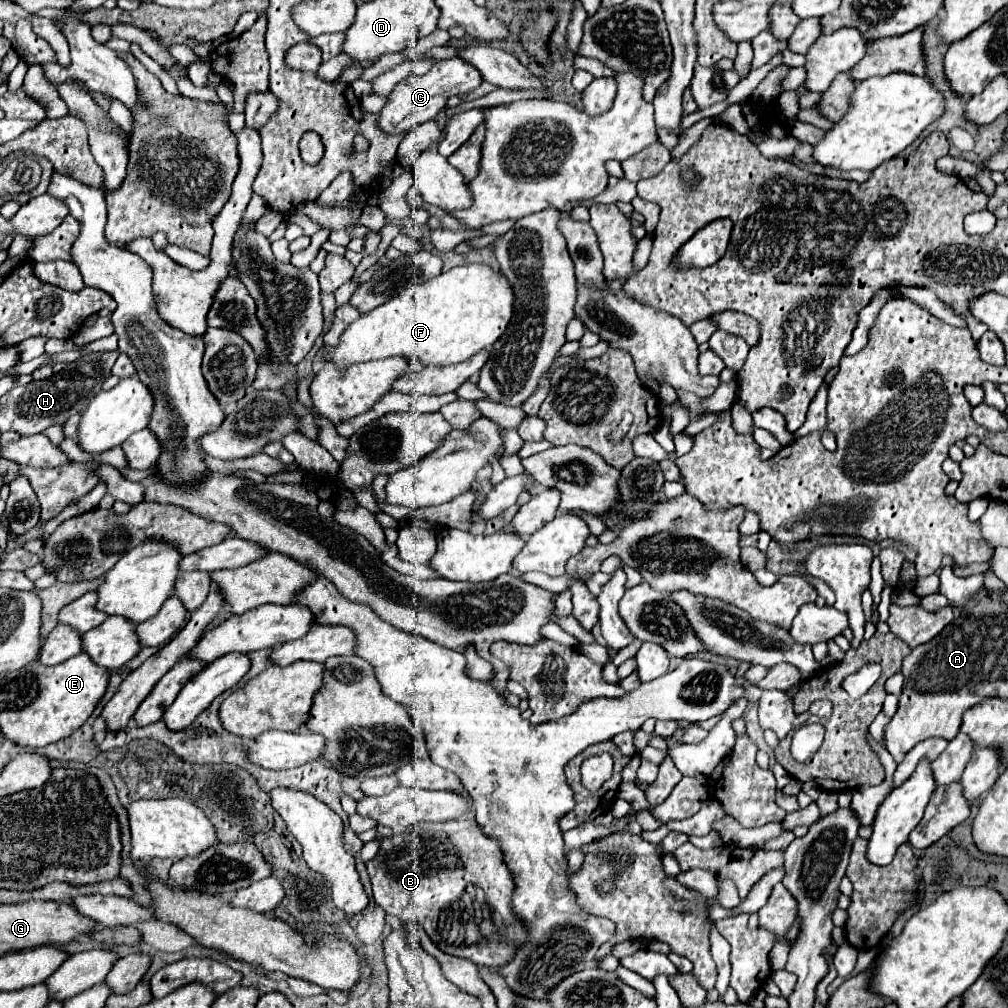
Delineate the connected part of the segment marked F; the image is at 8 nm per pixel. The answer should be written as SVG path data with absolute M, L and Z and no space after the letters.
M479 263L463 265L447 273L441 273L435 279L411 285L399 297L393 297L391 301L379 305L369 313L363 313L341 333L339 345L325 355L325 361L331 361L339 371L345 371L349 365L355 363L367 363L387 357L405 357L411 365L419 363L421 367L429 365L445 367L467 361L481 349L489 349L507 329L511 315L513 315L513 289L505 281L505 277L499 271L489 269L487 265Z

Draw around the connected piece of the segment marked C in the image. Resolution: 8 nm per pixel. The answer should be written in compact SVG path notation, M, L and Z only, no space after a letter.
M459 57L437 61L425 75L411 75L411 77L403 79L401 83L397 83L397 87L389 93L387 103L379 111L377 125L389 135L409 133L415 127L419 127L421 123L433 119L445 107L447 97L465 95L465 93L477 89L481 85L481 81L483 79L481 79L479 71Z

